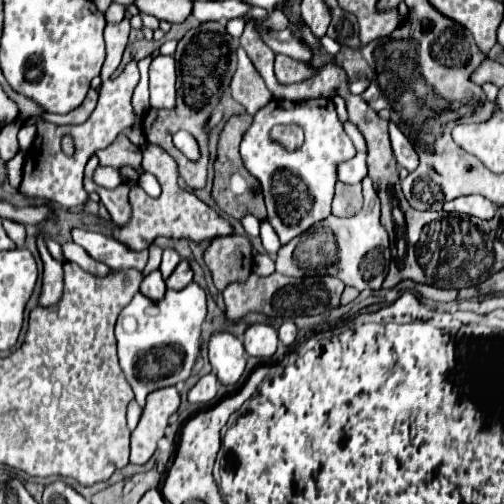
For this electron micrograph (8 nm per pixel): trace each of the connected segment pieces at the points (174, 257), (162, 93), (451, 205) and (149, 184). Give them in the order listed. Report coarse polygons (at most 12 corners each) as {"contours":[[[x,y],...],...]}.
{"contours":[[[173,248],[163,250],[159,266],[163,278],[173,272],[181,256]],[[157,56],[149,66],[153,108],[175,104],[175,60]],[[463,196],[443,206],[445,212],[493,218],[493,204],[483,196]],[[141,174],[137,184],[149,194],[159,196],[161,186],[153,174]]]}

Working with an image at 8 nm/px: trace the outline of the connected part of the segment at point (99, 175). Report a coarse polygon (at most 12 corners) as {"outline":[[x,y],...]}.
{"outline":[[97,166],[93,178],[99,186],[115,188],[121,184],[119,172]]}

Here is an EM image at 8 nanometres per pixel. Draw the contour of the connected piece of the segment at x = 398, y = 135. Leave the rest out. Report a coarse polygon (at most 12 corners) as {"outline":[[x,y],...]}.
{"outline":[[393,122],[391,146],[397,162],[409,172],[419,164],[415,148]]}

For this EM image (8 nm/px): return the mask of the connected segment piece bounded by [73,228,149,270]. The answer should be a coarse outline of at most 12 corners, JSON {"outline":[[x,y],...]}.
{"outline":[[75,228],[73,242],[91,258],[117,268],[143,270],[147,249],[129,252],[97,232]]}

